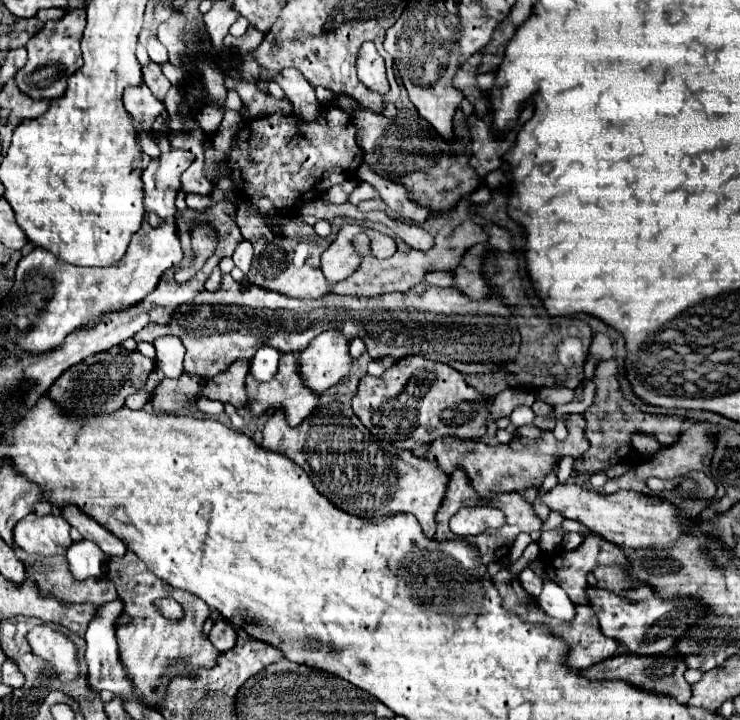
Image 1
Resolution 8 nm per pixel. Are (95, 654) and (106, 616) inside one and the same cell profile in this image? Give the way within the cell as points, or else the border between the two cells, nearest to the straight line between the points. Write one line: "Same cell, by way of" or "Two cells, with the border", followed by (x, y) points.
Same cell, by way of (101, 635)

